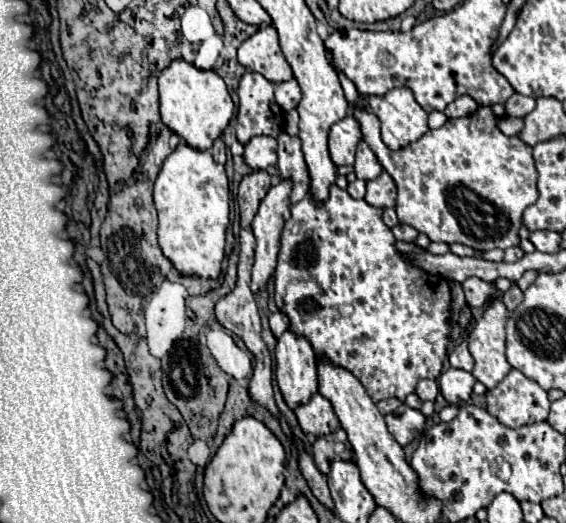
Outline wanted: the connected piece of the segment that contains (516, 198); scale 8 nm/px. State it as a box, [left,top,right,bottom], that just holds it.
[352,96,538,250]

